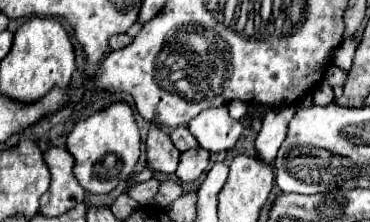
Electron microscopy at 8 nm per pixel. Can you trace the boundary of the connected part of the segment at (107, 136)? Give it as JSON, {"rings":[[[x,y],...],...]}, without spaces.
{"rings":[[[118,102],[118,104],[112,104],[110,108],[102,110],[102,112],[96,112],[92,114],[90,118],[86,120],[80,120],[74,130],[68,134],[66,138],[66,148],[68,152],[72,154],[74,158],[74,176],[76,180],[80,182],[80,186],[92,194],[108,194],[112,192],[120,182],[128,180],[138,158],[140,158],[140,132],[138,132],[138,126],[136,126],[136,120],[134,120],[134,114],[130,110],[130,106]]]}

